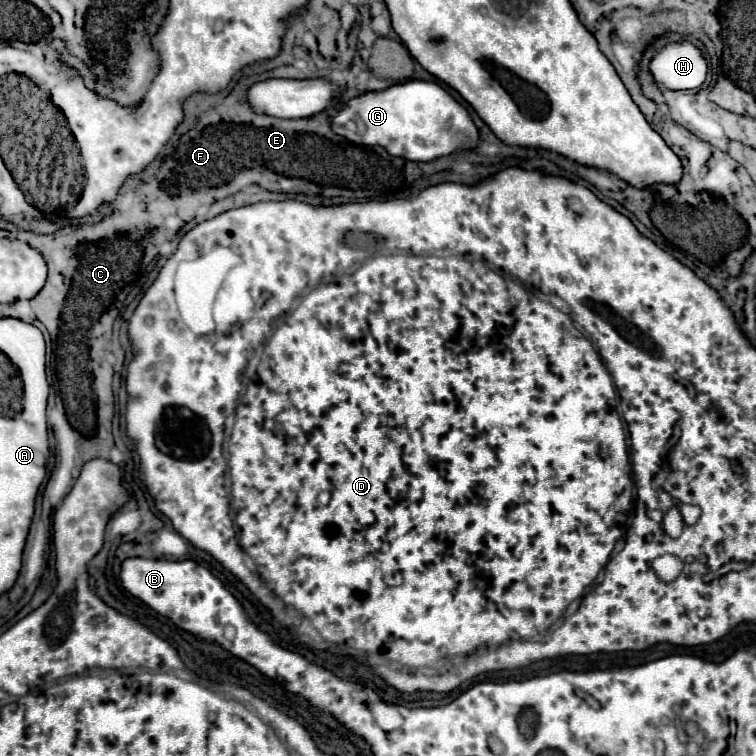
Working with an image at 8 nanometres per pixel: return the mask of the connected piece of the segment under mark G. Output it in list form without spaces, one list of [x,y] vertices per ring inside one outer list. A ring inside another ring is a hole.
[[[416,79],[350,99],[336,113],[332,129],[352,143],[380,145],[394,157],[424,163],[478,145],[478,129],[470,113],[438,83]]]

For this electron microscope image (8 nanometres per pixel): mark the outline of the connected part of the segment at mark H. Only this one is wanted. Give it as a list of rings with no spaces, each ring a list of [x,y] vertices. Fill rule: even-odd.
[[[666,41],[650,59],[650,75],[666,91],[698,91],[708,73],[706,53],[692,41]]]

